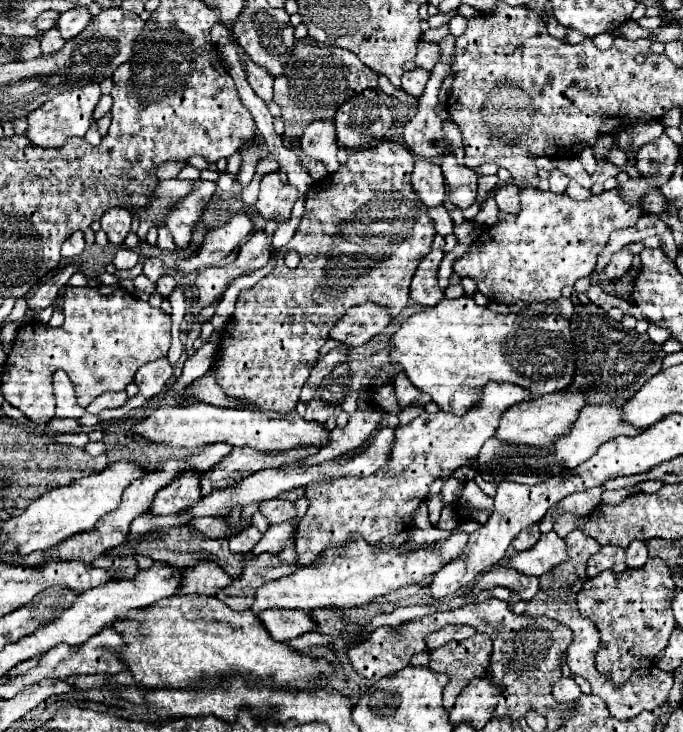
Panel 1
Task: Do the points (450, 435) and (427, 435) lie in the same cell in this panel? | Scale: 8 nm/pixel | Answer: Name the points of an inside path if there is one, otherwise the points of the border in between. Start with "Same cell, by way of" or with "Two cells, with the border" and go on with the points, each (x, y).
Same cell, by way of (438, 432)

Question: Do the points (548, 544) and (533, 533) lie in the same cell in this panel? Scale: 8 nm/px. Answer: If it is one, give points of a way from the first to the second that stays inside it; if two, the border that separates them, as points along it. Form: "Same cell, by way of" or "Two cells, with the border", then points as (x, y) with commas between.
Two cells, with the border (510, 550), (524, 551), (525, 549), (533, 548), (533, 545), (536, 545), (536, 542), (540, 539), (541, 534)

